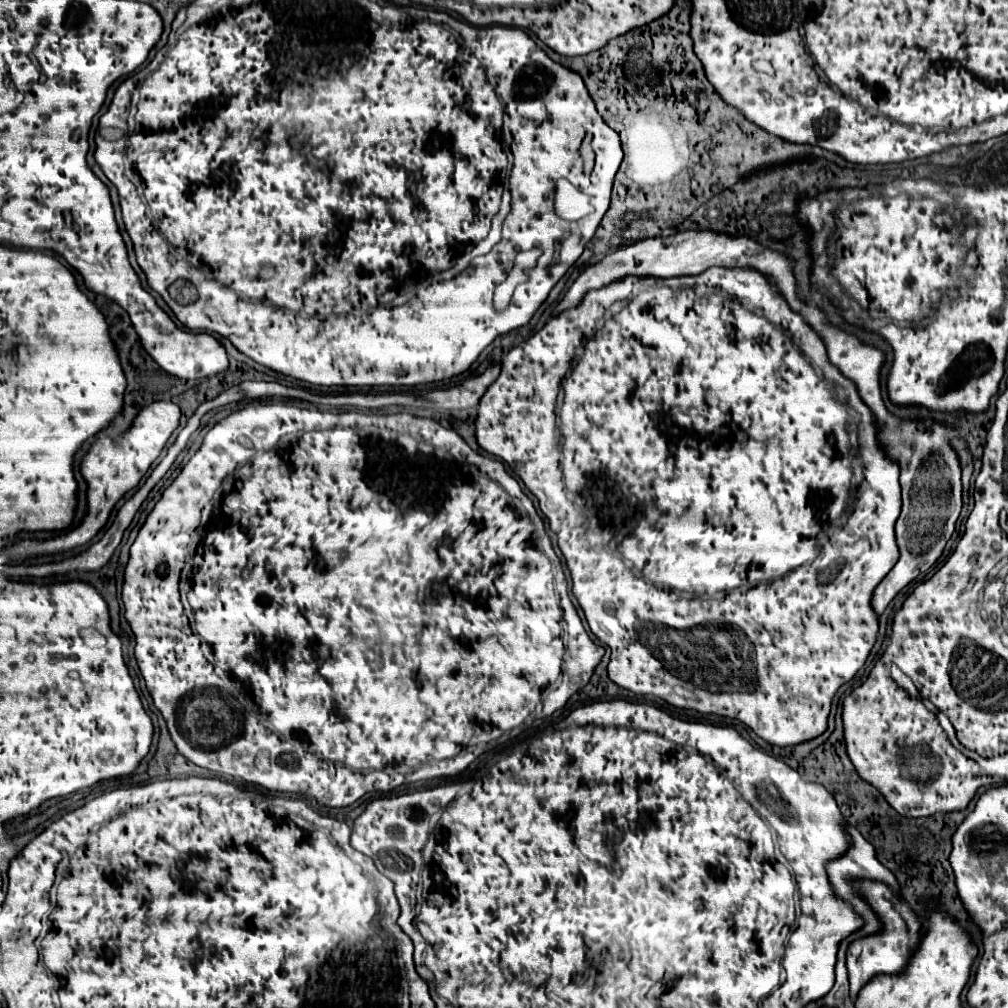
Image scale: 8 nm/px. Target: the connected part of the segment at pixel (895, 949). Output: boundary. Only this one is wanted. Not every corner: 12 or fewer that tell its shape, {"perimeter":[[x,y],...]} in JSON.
{"perimeter":[[856,880],[882,934],[846,952],[850,998],[898,974],[918,946],[918,914],[886,884]]}

